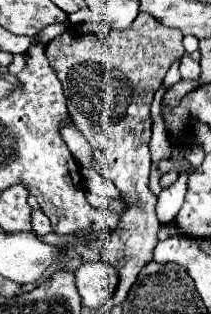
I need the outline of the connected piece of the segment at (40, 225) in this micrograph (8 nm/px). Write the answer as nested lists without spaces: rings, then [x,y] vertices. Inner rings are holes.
[[[36,210],[36,212],[32,214],[32,232],[34,232],[36,236],[46,236],[48,232],[52,232],[50,220],[48,220],[48,216],[46,216],[42,210]]]

